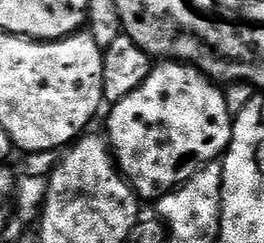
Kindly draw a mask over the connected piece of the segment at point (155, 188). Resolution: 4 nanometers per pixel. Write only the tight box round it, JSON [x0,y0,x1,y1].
[108,63,234,201]

